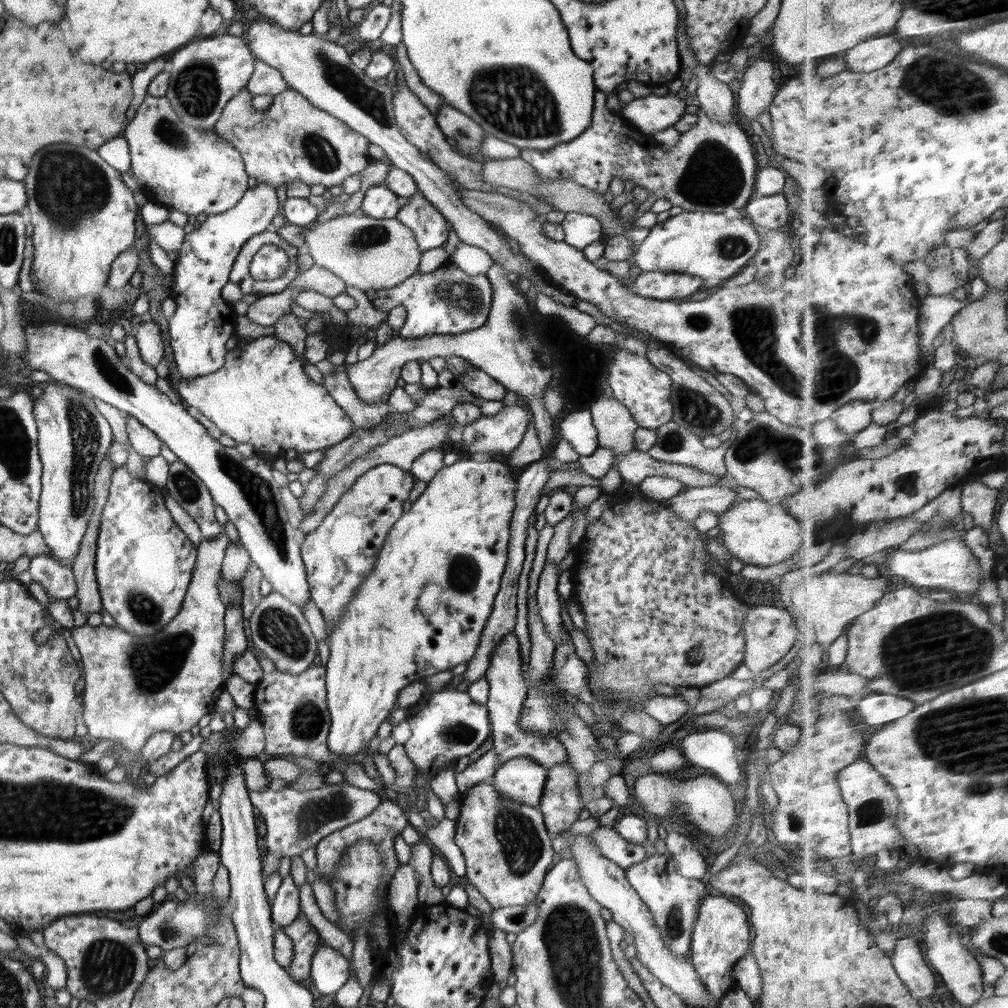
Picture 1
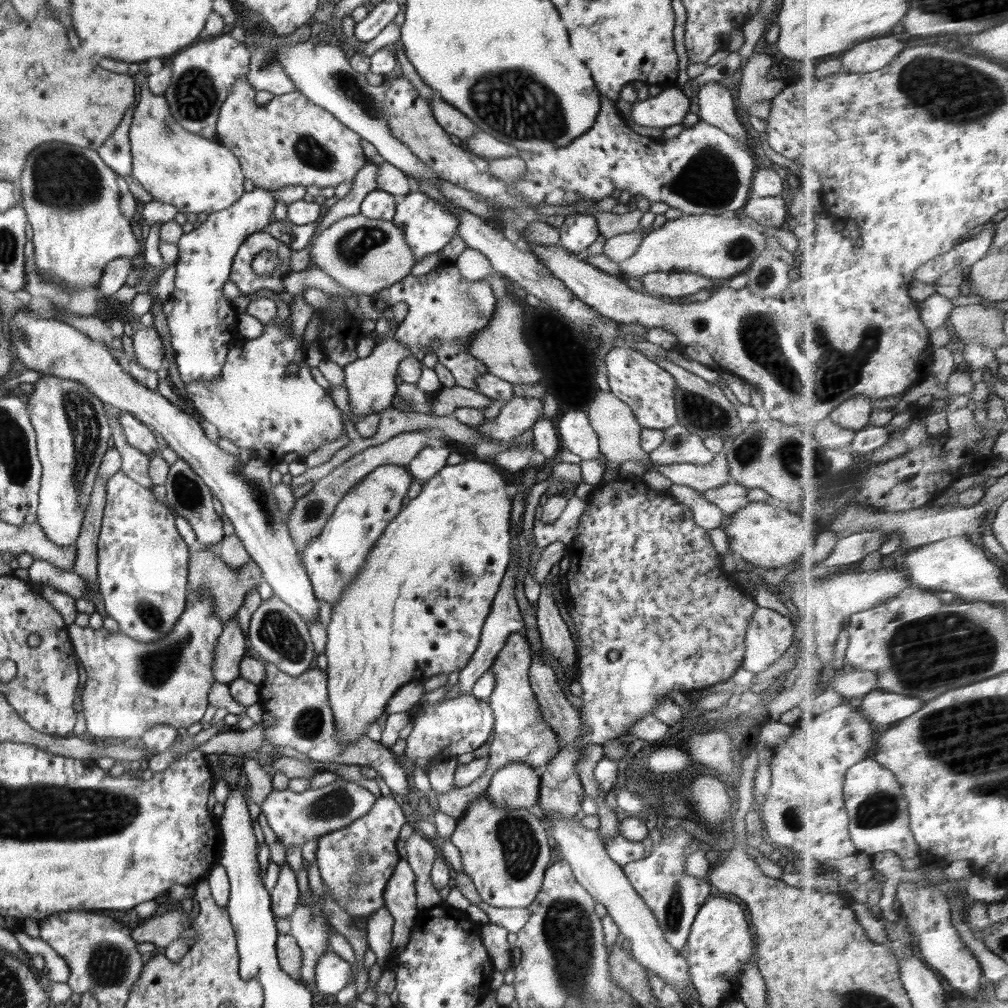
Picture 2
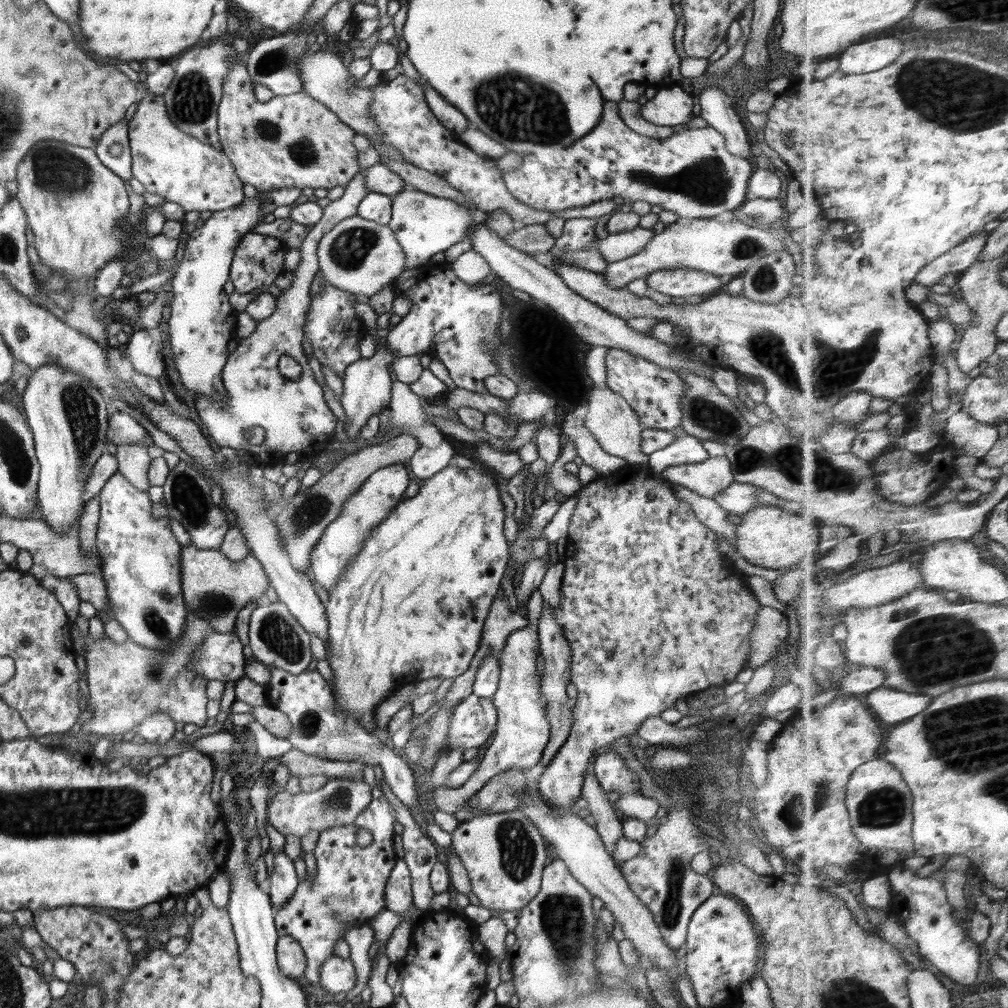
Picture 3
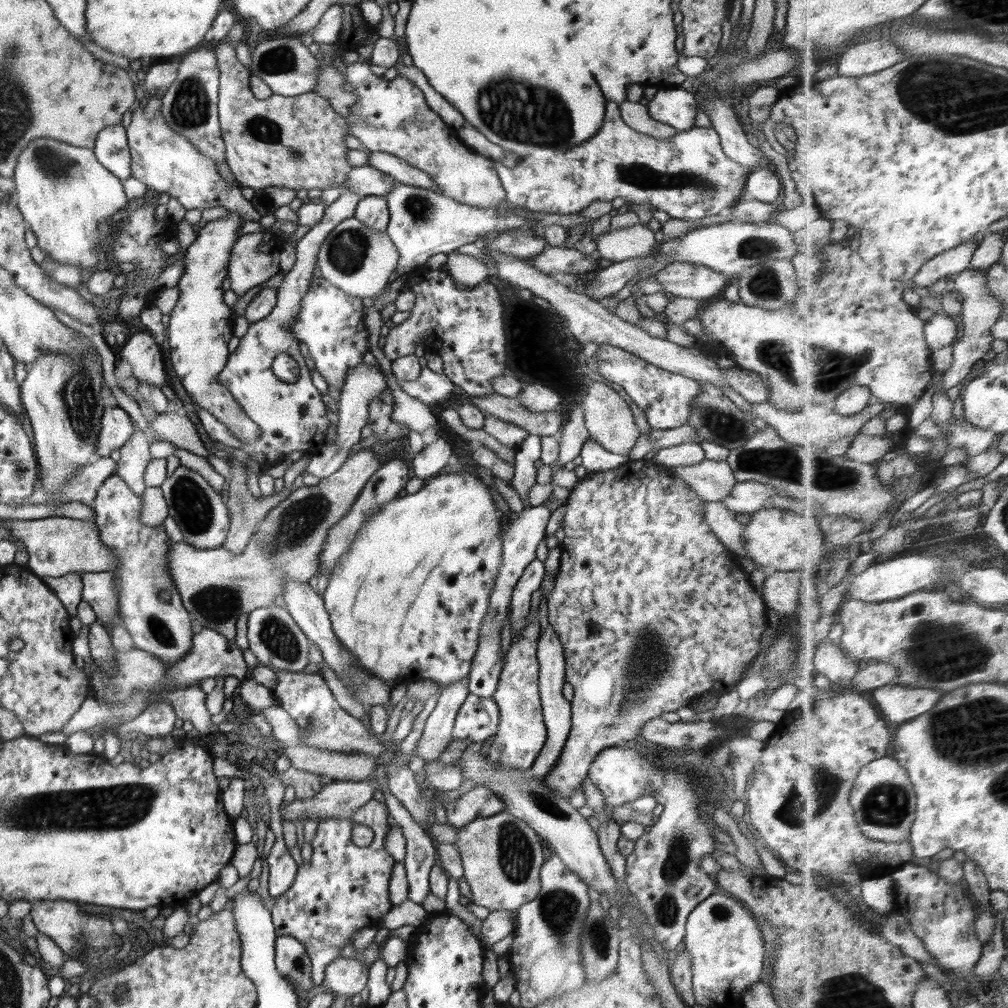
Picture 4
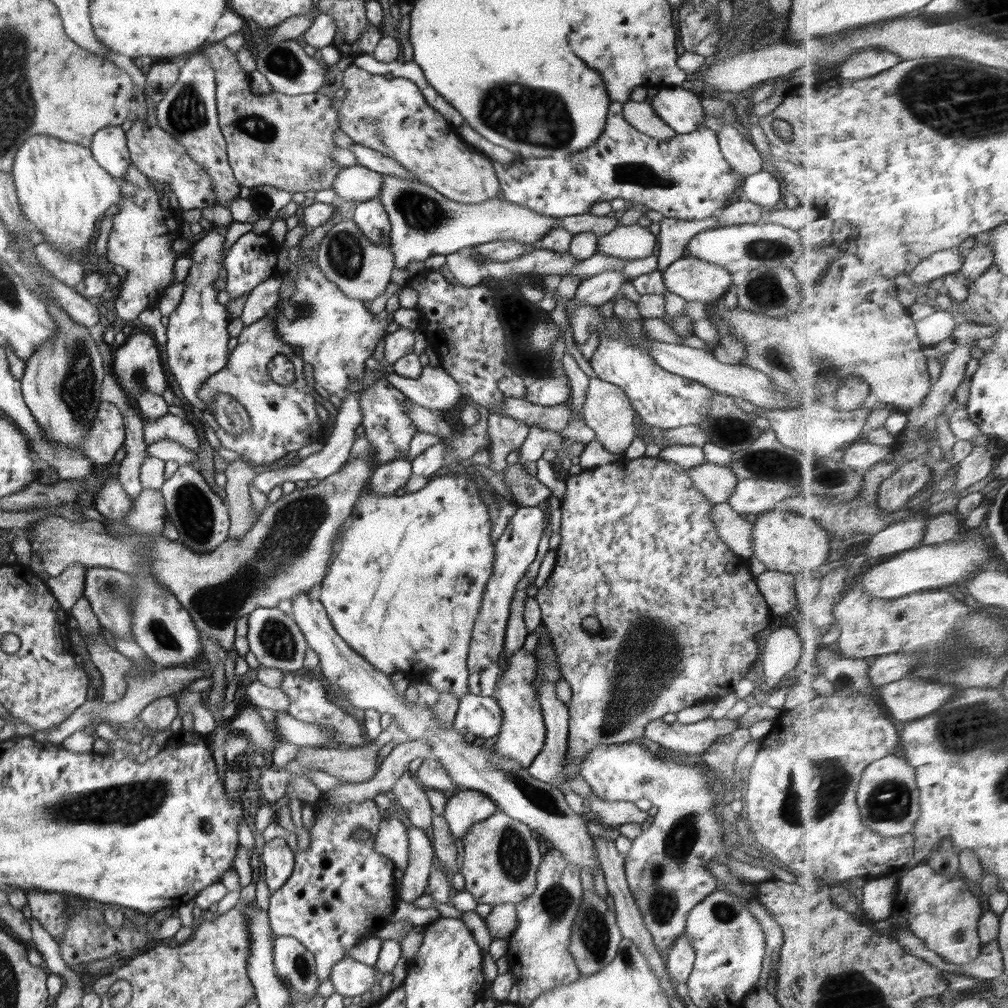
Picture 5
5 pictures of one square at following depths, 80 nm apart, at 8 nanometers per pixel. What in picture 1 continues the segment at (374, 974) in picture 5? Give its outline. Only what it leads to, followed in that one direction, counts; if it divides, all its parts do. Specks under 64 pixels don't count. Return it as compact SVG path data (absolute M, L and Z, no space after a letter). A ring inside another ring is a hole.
M324 940L317 944L318 948L312 956L312 982L322 995L336 994L350 979L349 961Z

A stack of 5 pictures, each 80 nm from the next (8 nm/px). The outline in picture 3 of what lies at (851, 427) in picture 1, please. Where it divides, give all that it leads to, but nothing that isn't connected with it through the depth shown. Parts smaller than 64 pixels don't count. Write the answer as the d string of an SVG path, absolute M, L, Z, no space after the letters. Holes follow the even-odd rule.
M865 390L852 392L832 409L832 415L836 420L841 420L845 424L858 424L859 426L869 417L874 397L871 392Z

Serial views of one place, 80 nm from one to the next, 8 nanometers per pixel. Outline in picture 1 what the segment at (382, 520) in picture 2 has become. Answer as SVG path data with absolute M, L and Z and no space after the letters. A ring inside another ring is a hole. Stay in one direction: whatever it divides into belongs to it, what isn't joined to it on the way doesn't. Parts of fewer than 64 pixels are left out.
M380 464L376 468L362 474L348 492L344 492L338 503L328 512L328 516L318 525L318 528L306 536L301 536L301 557L307 572L308 586L310 587L311 602L321 610L322 617L333 628L344 615L344 609L352 601L359 586L374 570L378 553L384 547L384 539L394 523L404 513L404 502L409 499L415 479L409 471L393 465Z

